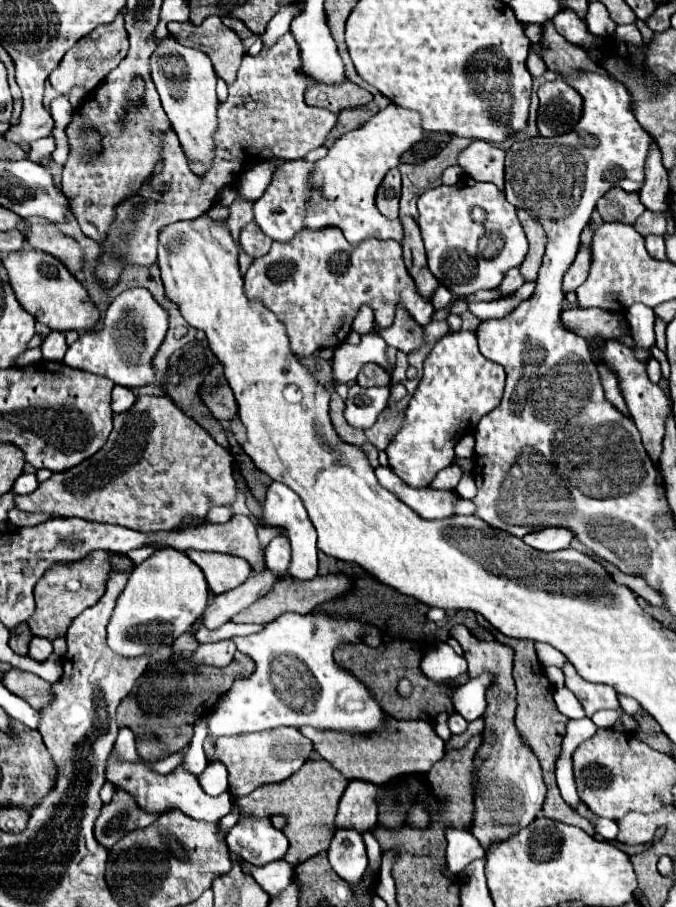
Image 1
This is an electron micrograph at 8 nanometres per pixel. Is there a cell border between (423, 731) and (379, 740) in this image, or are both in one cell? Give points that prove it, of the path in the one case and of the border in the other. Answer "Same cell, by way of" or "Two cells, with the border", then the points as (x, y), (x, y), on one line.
Same cell, by way of (402, 738)

